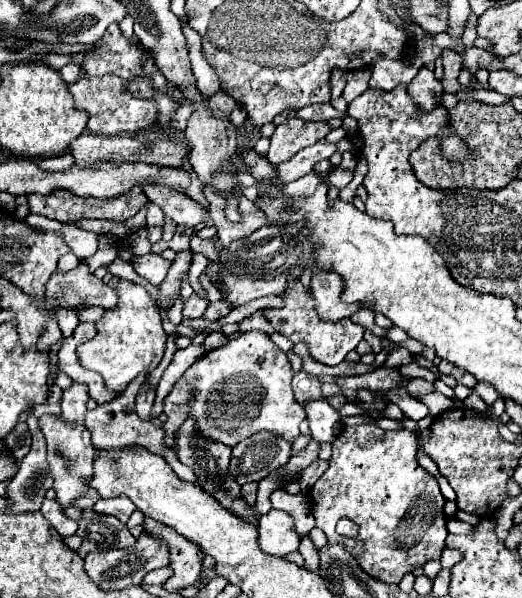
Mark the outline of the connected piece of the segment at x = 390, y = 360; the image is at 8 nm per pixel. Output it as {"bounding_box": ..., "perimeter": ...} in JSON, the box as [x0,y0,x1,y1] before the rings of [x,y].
{"bounding_box":[385,347,415,367],"perimeter":[[[399,347],[399,349],[393,349],[393,351],[389,353],[385,365],[387,365],[387,367],[401,367],[401,365],[409,365],[409,363],[413,363],[413,361],[415,361],[415,357],[413,357],[407,349]]]}

